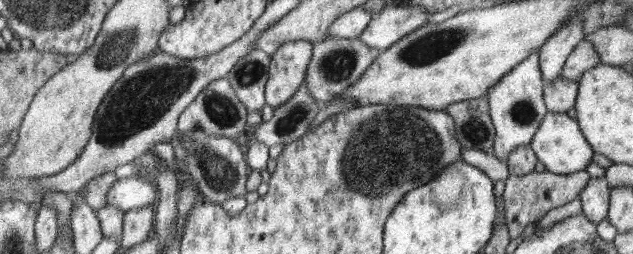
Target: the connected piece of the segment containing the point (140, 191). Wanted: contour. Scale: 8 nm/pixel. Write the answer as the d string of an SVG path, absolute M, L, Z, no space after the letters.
M125 178L115 180L114 186L108 191L107 206L117 207L123 212L137 208L152 206L157 198L155 188L139 180L139 178Z

